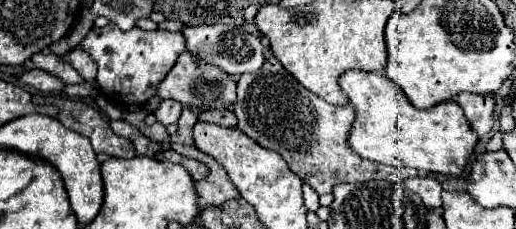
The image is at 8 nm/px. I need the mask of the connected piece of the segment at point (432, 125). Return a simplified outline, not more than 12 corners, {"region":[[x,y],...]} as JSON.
{"region":[[347,71],[347,141],[391,167],[463,173],[479,137],[455,101],[417,111],[383,71]]}

